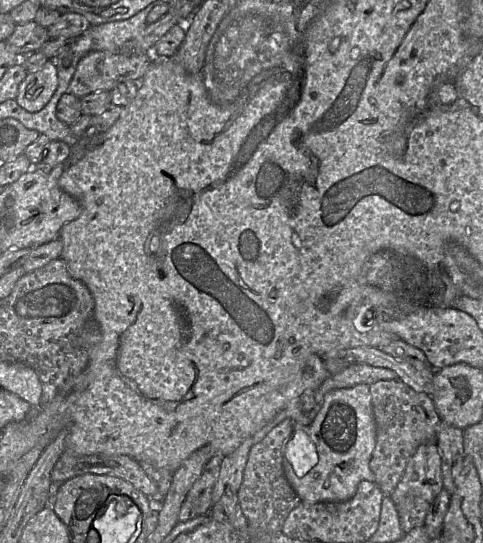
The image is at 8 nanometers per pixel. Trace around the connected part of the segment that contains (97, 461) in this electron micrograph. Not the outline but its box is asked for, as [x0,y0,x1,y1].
[51,449,158,504]

